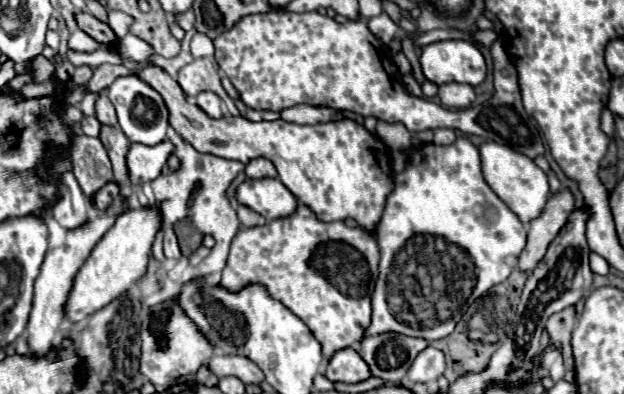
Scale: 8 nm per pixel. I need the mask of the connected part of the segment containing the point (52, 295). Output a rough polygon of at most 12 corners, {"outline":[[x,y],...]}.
{"outline":[[118,215],[66,233],[46,253],[34,283],[28,345],[52,349],[76,271]]}

